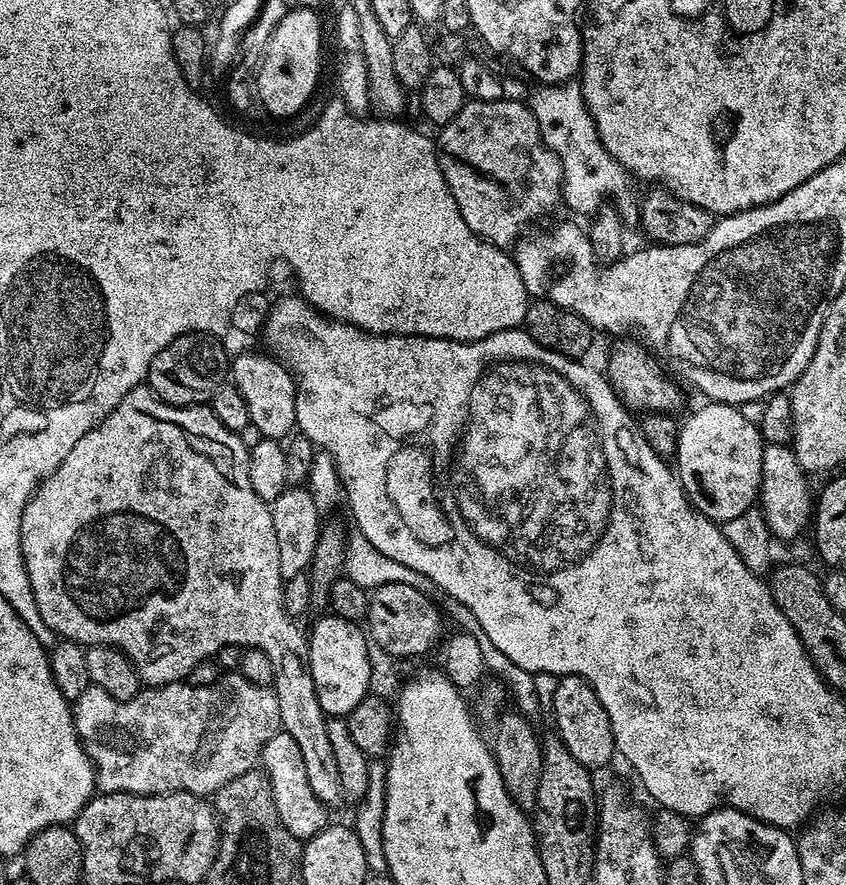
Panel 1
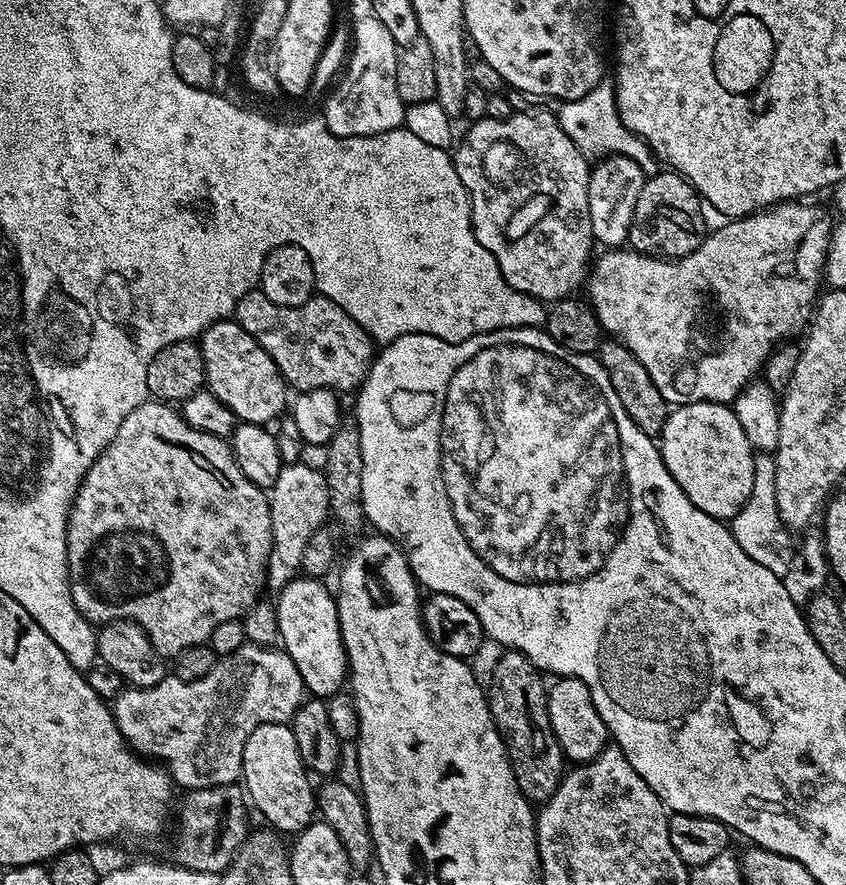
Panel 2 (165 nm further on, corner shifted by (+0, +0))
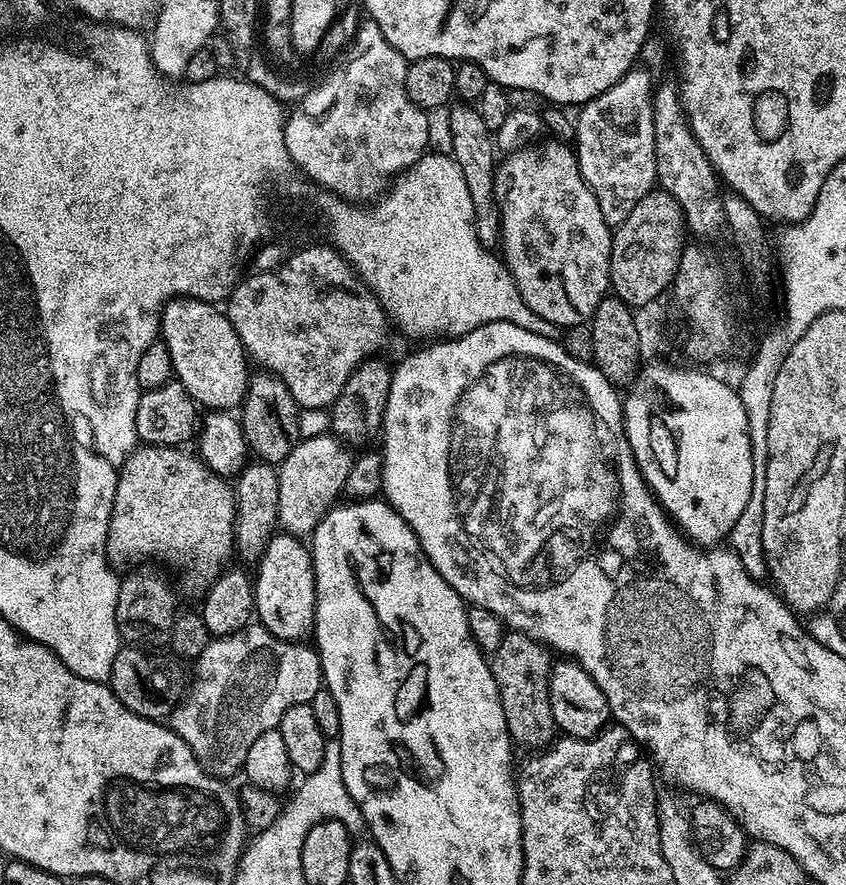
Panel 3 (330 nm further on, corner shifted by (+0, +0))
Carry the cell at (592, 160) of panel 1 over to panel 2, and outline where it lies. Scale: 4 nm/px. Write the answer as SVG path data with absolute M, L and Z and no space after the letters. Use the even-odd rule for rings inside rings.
M605 78L594 86L582 98L563 101L558 108L558 119L566 138L578 146L578 150L589 162L599 162L606 156L625 156L643 170L645 177L657 176L662 171L661 161L656 159L647 142L635 136L628 127L620 121L616 109L616 89L611 79Z

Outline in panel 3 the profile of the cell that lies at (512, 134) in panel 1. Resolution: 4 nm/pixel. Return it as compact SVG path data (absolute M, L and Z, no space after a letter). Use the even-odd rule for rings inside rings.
M548 138L545 144L539 144L533 142L527 148L517 148L496 165L492 197L500 212L498 244L504 247L504 266L518 286L522 302L526 302L534 314L546 318L546 322L554 322L561 329L572 328L576 324L588 324L592 312L609 295L613 229L606 218L602 218L602 210L582 178L575 151L556 138Z

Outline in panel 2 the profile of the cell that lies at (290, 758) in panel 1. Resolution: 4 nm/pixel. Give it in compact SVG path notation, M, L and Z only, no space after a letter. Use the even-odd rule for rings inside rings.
M287 723L263 724L258 726L258 730L254 730L254 734L250 734L250 738L246 738L246 746L242 750L242 787L251 807L255 811L257 808L264 815L265 822L268 823L265 825L271 826L277 833L298 834L303 828L309 828L317 819L317 789L314 784L312 788L311 782L308 781L308 773L310 772L306 767L305 758Z

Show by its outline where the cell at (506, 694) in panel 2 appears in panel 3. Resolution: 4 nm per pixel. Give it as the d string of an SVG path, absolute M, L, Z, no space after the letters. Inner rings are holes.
M505 631L498 650L490 654L494 682L502 702L502 714L506 714L508 735L513 745L543 750L557 739L558 729L550 710L548 678L552 675L553 657L540 641L524 632Z

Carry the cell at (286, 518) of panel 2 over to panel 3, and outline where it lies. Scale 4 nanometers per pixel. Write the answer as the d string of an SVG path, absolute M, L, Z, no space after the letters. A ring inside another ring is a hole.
M331 434L301 440L296 444L278 465L279 527L297 538L311 537L322 518L341 499L353 459L353 455Z

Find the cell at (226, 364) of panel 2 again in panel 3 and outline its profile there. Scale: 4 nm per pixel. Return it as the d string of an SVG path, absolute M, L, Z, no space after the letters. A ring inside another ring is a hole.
M177 298L164 305L160 317L162 343L170 350L172 371L175 379L196 400L197 405L208 410L236 410L244 403L244 395L248 393L250 357L244 350L244 344L238 338L234 326L230 322L227 311L223 307L206 300Z

